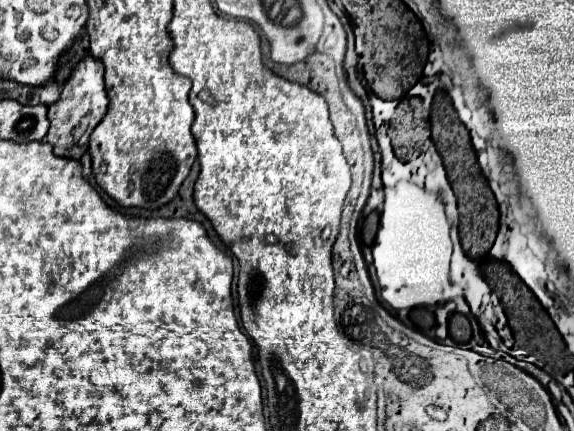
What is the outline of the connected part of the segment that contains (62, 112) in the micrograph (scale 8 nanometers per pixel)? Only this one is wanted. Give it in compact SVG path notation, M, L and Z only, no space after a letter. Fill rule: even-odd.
M85 56L77 64L77 68L73 70L71 78L65 82L65 86L61 90L61 98L55 104L49 106L51 128L49 128L49 132L43 140L53 146L53 152L57 156L81 160L81 156L89 148L89 134L103 120L103 116L107 114L107 106L109 106L109 98L107 98L107 90L105 90L105 82L103 82L103 64L99 60L95 60L93 56ZM85 116L89 118L89 128L85 130L85 134L77 142L73 138L73 130L81 124L81 118L85 118Z

